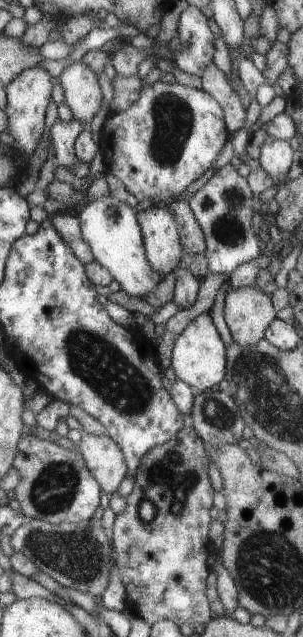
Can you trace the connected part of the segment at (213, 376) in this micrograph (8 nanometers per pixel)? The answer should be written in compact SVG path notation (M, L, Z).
M208 312L201 313L178 334L171 349L171 365L175 378L184 384L197 388L198 392L208 390L225 378L224 344L214 328Z

